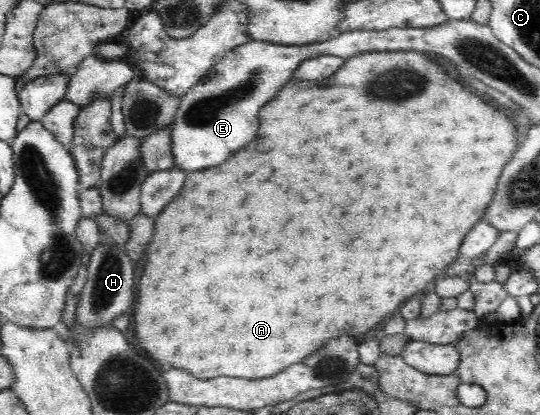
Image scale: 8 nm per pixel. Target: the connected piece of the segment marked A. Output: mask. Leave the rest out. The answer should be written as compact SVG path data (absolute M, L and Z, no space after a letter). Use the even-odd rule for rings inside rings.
M399 50L399 51L368 51L361 52L345 59L345 63L336 71L334 76L320 79L316 84L314 81L304 79L290 79L272 102L264 105L264 110L260 111L260 132L256 136L256 140L252 140L248 146L244 146L242 150L238 150L236 154L232 154L228 158L228 162L224 162L222 166L216 166L212 170L200 170L200 174L188 173L186 176L186 184L184 190L178 194L178 198L172 202L172 206L168 206L168 210L164 210L164 214L160 214L156 218L156 232L154 238L148 246L148 252L156 252L156 254L148 254L148 262L145 263L144 273L140 278L138 292L138 306L136 306L136 316L134 316L134 324L136 324L136 334L138 334L138 342L140 346L144 346L154 358L158 358L158 362L168 362L176 368L186 368L198 378L212 378L212 376L231 375L236 378L268 378L272 374L285 370L292 363L298 362L306 358L310 352L318 350L328 338L332 336L340 336L340 334L358 334L358 332L374 332L374 327L380 324L386 316L391 316L398 311L401 306L412 296L421 296L427 291L434 281L442 277L443 270L446 270L450 264L460 258L460 246L464 242L464 238L468 236L468 232L482 220L482 216L486 214L486 210L490 208L492 200L496 196L498 190L498 182L504 168L513 160L514 154L518 152L521 139L523 136L516 126L516 122L512 118L508 118L508 114L504 114L500 108L494 108L494 104L486 102L482 96L474 94L472 90L468 90L466 86L462 86L458 80L454 80L440 64L436 58L428 56L428 52L419 50Z

